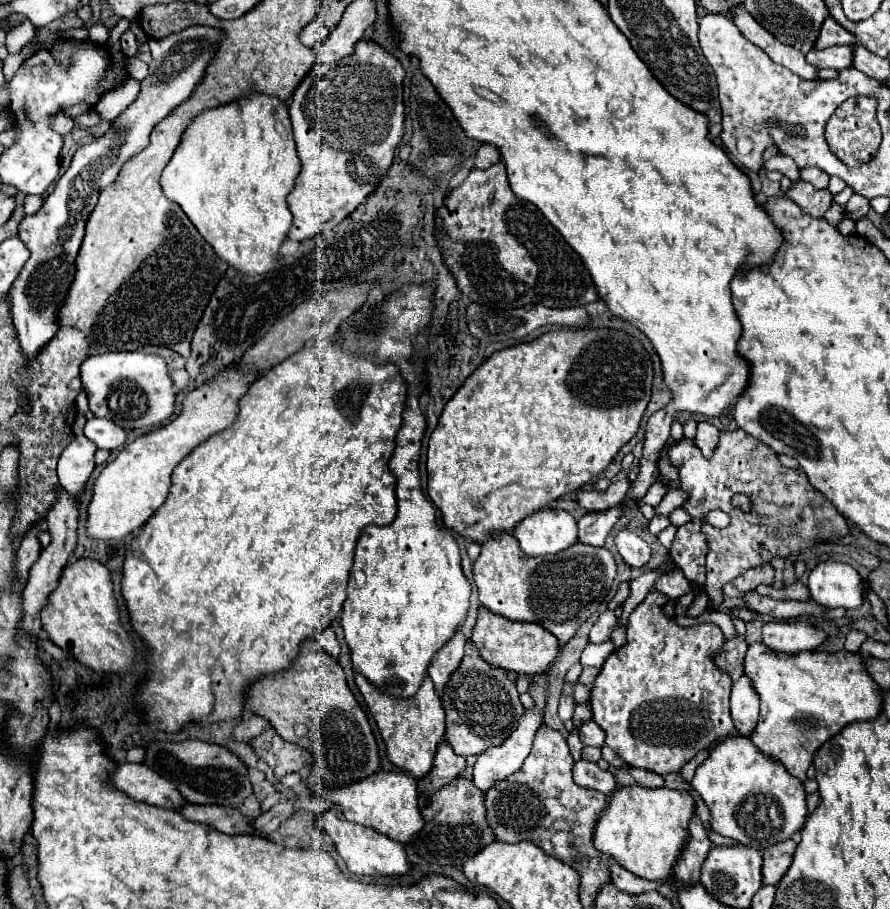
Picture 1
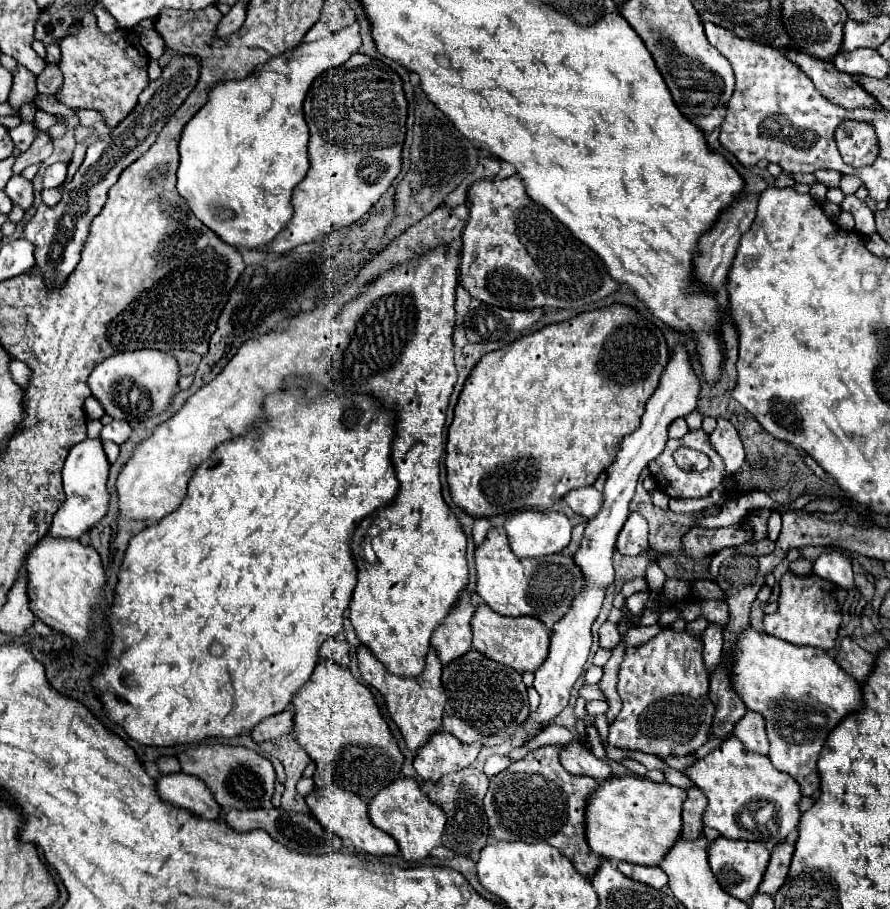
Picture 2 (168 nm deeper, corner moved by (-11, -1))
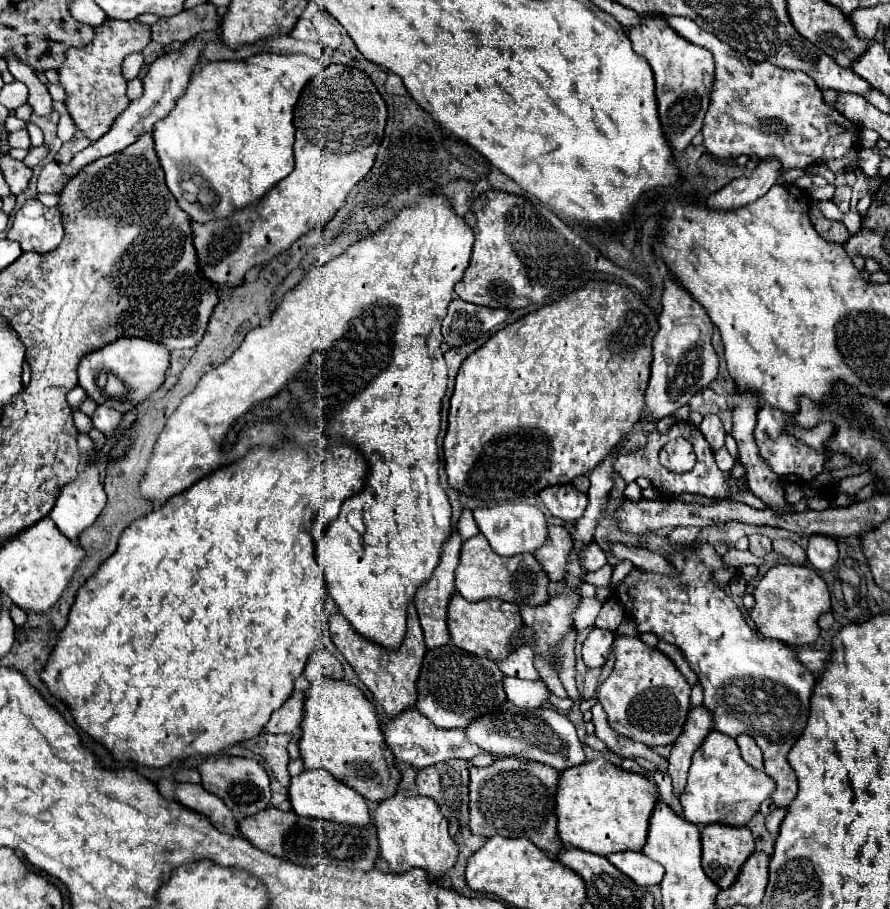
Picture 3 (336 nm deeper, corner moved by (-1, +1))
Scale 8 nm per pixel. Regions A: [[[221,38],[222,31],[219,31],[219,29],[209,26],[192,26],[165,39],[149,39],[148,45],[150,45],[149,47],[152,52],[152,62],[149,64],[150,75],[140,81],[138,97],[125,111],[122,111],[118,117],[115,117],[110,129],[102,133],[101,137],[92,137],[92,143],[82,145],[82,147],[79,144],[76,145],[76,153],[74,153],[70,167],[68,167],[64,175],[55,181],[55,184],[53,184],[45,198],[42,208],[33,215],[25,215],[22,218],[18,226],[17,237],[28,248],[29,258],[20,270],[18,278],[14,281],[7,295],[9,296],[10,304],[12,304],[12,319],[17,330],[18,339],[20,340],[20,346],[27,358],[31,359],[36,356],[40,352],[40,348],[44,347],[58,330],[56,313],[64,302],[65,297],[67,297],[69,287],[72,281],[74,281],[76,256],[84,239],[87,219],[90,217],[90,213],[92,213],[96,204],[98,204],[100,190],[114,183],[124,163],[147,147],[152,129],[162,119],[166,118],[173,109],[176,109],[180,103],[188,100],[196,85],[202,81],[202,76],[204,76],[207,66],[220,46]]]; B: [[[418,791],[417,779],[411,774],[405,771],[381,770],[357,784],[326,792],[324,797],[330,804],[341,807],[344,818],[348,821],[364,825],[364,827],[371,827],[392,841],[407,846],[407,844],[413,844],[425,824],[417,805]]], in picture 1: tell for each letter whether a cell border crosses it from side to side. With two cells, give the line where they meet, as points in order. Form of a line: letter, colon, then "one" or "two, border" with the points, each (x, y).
A: one
B: one

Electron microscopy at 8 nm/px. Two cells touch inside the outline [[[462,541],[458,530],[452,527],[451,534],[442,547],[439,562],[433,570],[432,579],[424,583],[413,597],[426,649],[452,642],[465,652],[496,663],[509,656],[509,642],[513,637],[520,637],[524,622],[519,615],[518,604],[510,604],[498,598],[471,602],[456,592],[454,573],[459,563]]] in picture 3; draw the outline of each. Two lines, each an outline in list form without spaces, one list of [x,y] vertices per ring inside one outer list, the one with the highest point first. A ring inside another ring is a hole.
[[[452,527],[451,534],[442,547],[439,562],[433,570],[432,579],[429,579],[428,583],[424,583],[413,597],[418,620],[424,634],[426,649],[438,648],[438,646],[451,643],[449,629],[447,629],[447,605],[451,593],[456,591],[454,573],[459,563],[462,541],[462,536],[458,530]]]
[[[454,591],[447,605],[447,629],[449,629],[450,641],[458,648],[489,660],[502,660],[509,656],[509,642],[513,637],[520,637],[524,622],[519,615],[518,604],[510,604],[489,598],[471,602]]]

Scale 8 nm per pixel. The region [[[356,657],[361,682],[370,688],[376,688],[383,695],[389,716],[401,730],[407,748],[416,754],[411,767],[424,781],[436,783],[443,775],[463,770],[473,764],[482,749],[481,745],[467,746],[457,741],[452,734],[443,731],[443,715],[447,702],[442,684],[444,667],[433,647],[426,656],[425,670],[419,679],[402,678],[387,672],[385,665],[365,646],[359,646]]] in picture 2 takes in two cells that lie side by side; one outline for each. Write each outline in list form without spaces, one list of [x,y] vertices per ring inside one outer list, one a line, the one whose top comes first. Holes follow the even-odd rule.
[[[359,646],[356,657],[359,663],[361,682],[381,692],[389,716],[401,730],[403,740],[405,740],[405,744],[407,744],[406,746],[411,752],[416,754],[419,748],[427,744],[432,734],[443,731],[443,715],[445,713],[445,703],[447,702],[446,692],[442,684],[444,667],[441,665],[433,647],[426,656],[425,670],[419,676],[419,679],[402,678],[402,676],[395,676],[387,672],[385,665],[379,662],[365,646]]]
[[[435,732],[416,752],[411,767],[424,781],[436,783],[443,775],[472,765],[481,749],[481,745],[462,744],[448,732]]]

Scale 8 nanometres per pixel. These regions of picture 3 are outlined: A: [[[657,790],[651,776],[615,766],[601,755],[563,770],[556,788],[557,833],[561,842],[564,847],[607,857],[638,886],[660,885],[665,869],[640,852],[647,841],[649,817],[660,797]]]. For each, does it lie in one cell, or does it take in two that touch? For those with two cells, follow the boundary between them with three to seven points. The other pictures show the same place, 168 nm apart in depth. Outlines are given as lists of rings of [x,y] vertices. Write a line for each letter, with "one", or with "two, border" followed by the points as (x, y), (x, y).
A: two, border (639, 851), (623, 850), (605, 856)

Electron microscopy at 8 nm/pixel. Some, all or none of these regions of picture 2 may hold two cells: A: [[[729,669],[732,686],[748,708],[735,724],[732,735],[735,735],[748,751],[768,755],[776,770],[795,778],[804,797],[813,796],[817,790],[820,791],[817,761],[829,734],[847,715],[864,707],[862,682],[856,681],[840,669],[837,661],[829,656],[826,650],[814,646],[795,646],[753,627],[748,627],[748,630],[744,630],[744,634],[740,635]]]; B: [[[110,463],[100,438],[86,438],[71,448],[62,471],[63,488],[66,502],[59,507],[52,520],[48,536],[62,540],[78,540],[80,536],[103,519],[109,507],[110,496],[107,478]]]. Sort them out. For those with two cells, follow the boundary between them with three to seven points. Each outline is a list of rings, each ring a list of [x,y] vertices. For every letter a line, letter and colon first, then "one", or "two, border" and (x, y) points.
A: two, border (748, 709), (758, 712), (765, 722), (765, 733), (769, 742), (768, 754)
B: one

